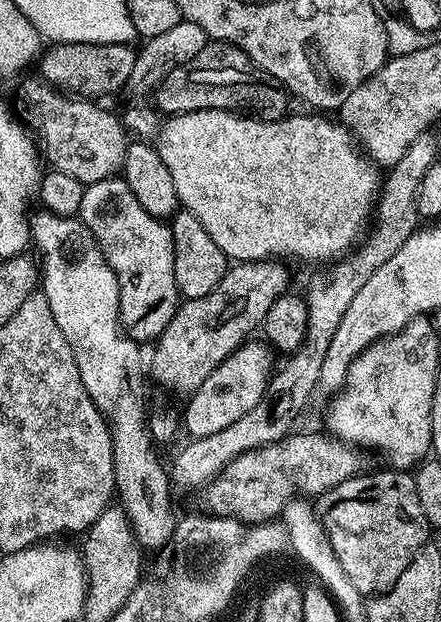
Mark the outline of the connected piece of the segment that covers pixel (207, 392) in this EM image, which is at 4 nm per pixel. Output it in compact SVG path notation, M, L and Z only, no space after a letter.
M254 342L243 343L224 362L216 365L216 369L208 373L204 385L185 400L184 431L187 431L187 436L199 439L220 433L220 429L228 429L232 421L240 421L240 417L244 417L244 413L248 413L248 409L254 408L256 401L264 397L275 363L270 356L271 348L265 342Z

